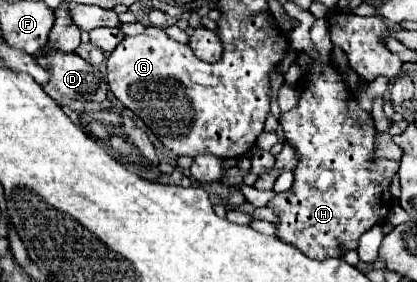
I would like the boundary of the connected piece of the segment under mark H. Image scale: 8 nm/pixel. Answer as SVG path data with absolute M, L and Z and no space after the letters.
M315 20L311 28L311 40L319 48L321 58L313 60L313 66L307 74L303 74L301 84L301 100L299 104L281 116L281 126L285 132L287 144L291 144L297 152L297 168L293 168L295 182L291 190L277 194L277 198L269 200L269 208L277 214L277 238L297 246L305 256L315 260L325 258L343 258L349 250L357 250L359 238L371 230L373 226L385 224L387 214L391 210L391 194L389 186L399 168L399 162L377 158L373 140L375 140L375 124L369 112L365 112L353 92L341 82L341 76L331 60L331 38L327 20Z

